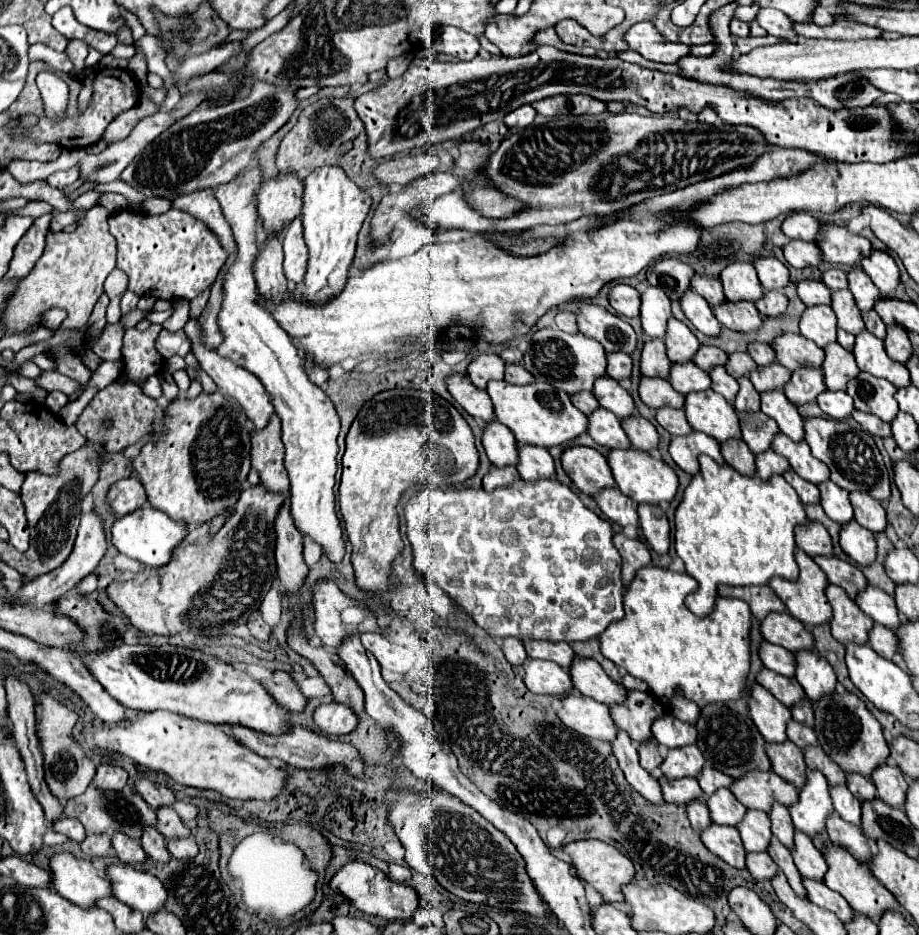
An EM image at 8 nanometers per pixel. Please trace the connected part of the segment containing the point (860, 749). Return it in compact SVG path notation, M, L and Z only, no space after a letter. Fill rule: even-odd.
M838 691L834 695L828 695L826 699L814 705L814 715L816 715L814 731L818 735L820 747L846 773L858 773L862 777L870 777L874 769L878 769L888 761L890 751L882 735L882 727L874 719L874 715L866 709L864 701L858 699L856 695L848 691Z

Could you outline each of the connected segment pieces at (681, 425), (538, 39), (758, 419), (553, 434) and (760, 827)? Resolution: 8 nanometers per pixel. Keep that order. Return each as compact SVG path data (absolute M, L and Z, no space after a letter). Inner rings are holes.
M658 409L656 411L656 421L670 433L670 435L690 435L692 433L692 427L684 415L684 411L678 411L678 409Z
M548 27L544 31L538 31L534 35L534 47L542 47L542 45L552 45L556 49L562 49L562 51L568 51L568 53L580 53L580 55L590 55L590 57L598 57L598 51L596 49L590 49L590 47L572 47L572 45L566 45L560 41L560 37L556 35L556 29L554 27Z
M738 413L740 415L740 427L742 427L742 439L750 447L754 455L760 455L772 447L774 437L778 435L778 425L768 415L758 413Z
M490 381L486 391L494 403L496 419L502 421L502 425L506 425L522 445L536 445L544 449L560 447L588 431L588 417L572 405L570 395L564 391L554 391L554 387L548 383L534 381L530 385L518 387L506 381Z
M748 811L746 819L738 823L738 831L742 835L744 849L748 853L764 853L770 847L772 829L770 829L770 817L762 811Z

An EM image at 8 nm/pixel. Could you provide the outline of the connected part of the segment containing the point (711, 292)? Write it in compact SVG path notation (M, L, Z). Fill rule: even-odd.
M694 275L692 289L696 293L700 293L708 301L710 307L718 307L718 305L726 303L726 295L724 295L722 283L718 279L708 279L704 275Z

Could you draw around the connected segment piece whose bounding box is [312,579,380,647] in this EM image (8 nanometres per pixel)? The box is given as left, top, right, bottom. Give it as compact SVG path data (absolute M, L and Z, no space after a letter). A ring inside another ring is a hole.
M318 579L314 583L314 587L312 587L312 609L314 609L314 631L322 639L322 643L328 647L336 647L340 643L340 639L344 639L350 633L364 633L364 631L380 633L376 617L370 613L370 610L354 605L354 601L350 597L346 597L336 587L336 583L332 583L330 579ZM363 619L364 627L361 627Z

